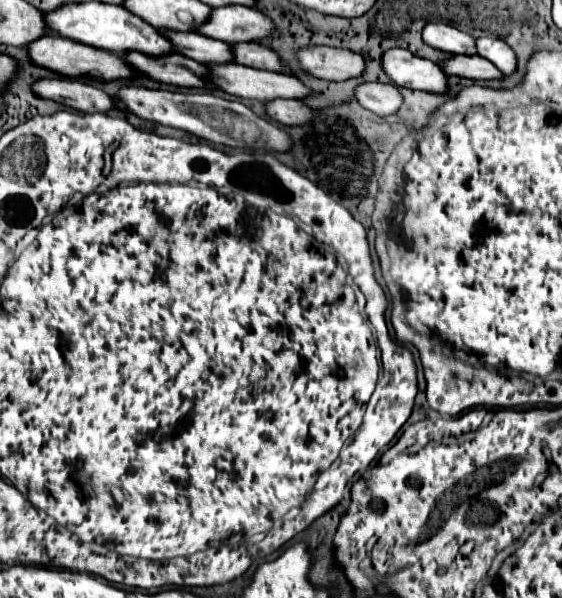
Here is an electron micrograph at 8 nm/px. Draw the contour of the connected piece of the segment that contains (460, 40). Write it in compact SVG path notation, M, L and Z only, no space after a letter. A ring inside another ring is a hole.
M430 23L422 31L426 45L452 55L476 55L474 37L444 23Z

